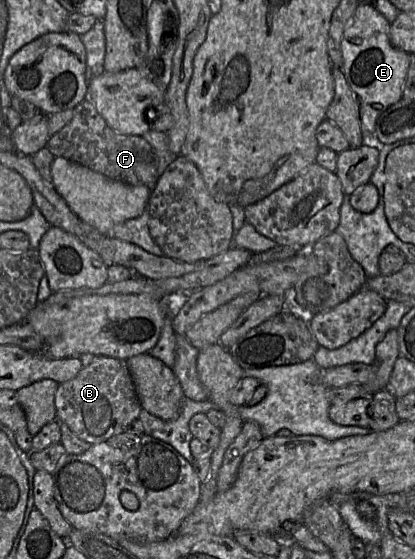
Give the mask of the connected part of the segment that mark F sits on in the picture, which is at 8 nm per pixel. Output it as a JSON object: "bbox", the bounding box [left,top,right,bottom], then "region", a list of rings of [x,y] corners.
{"bbox":[46,99,158,189],"region":[[[88,99],[74,109],[71,121],[52,135],[46,147],[54,157],[64,157],[110,179],[153,189],[158,178],[158,157],[153,147],[138,135],[122,135],[112,130]]]}

